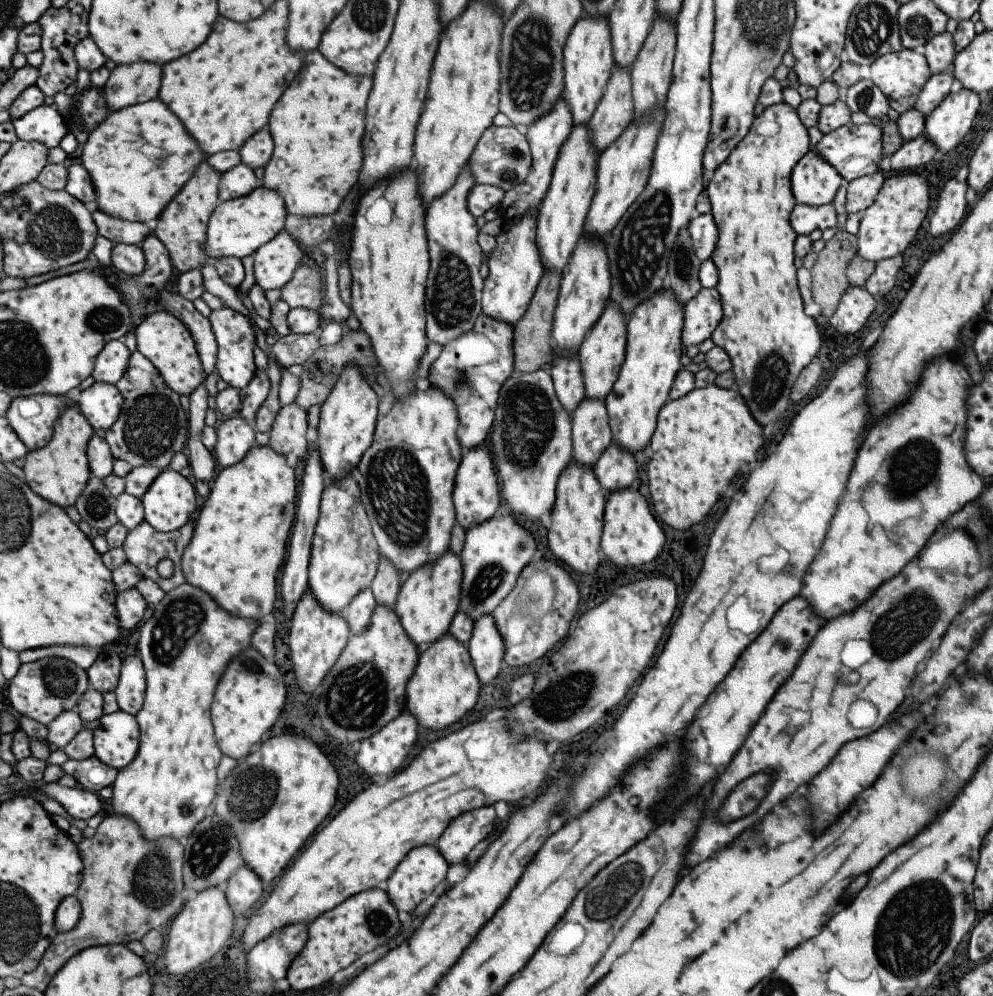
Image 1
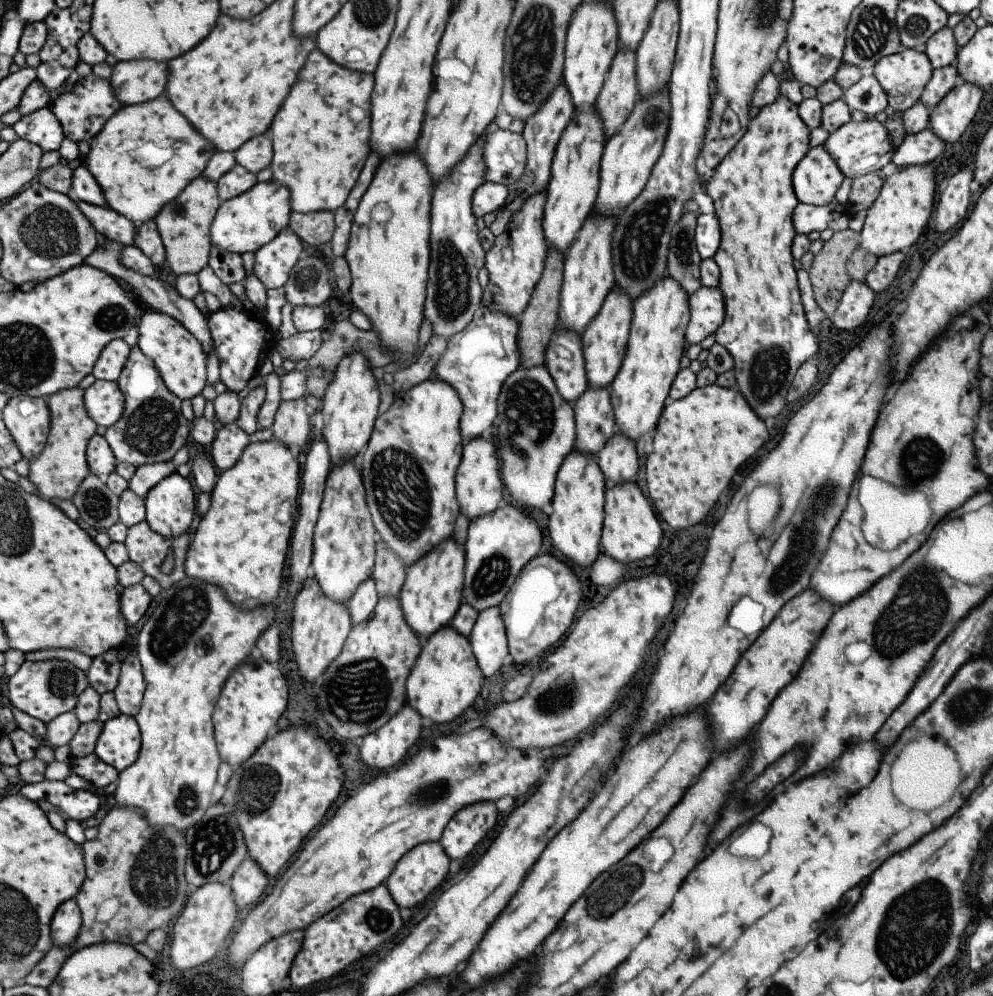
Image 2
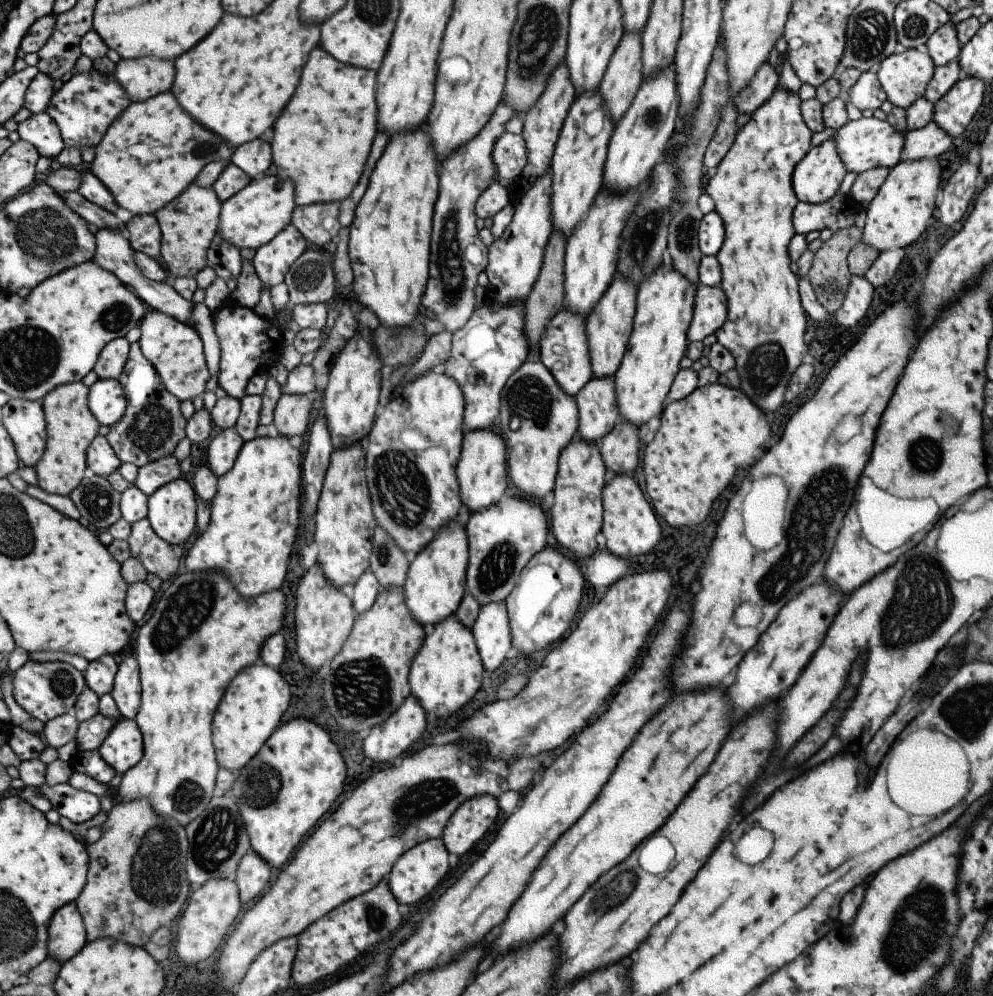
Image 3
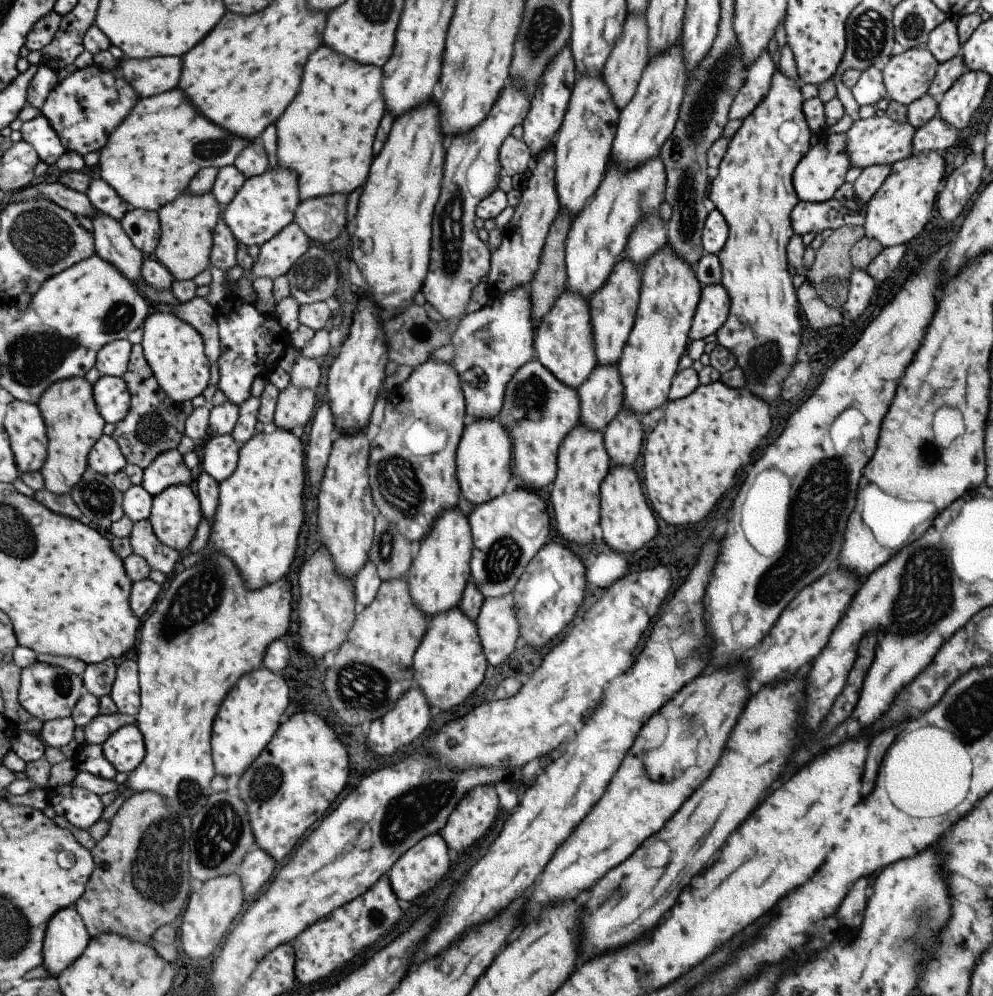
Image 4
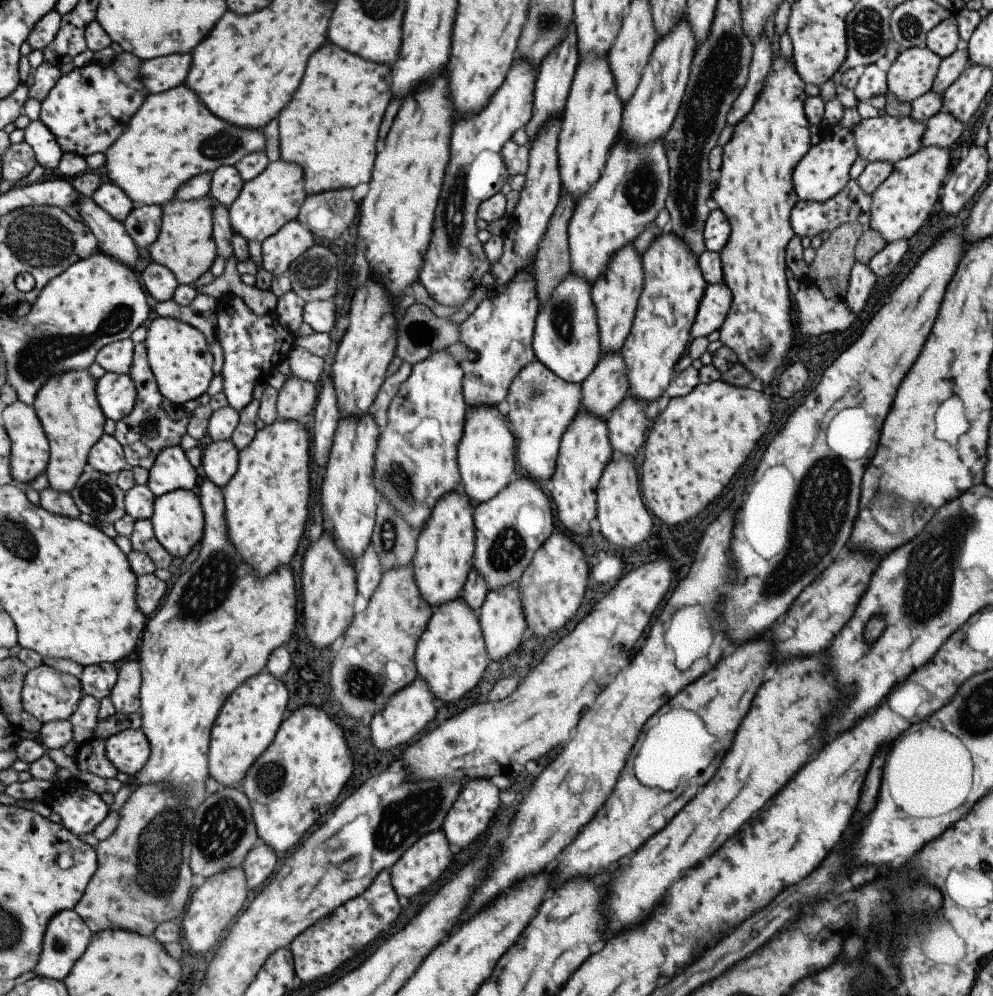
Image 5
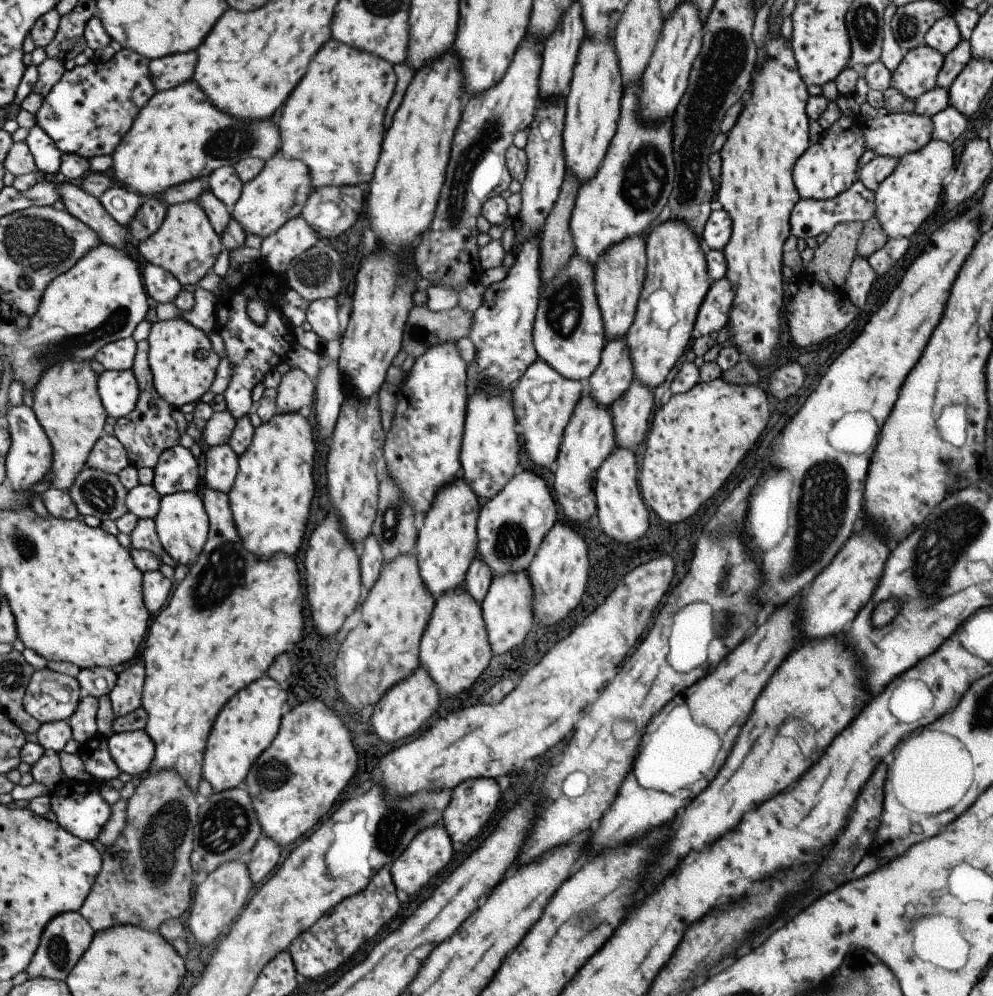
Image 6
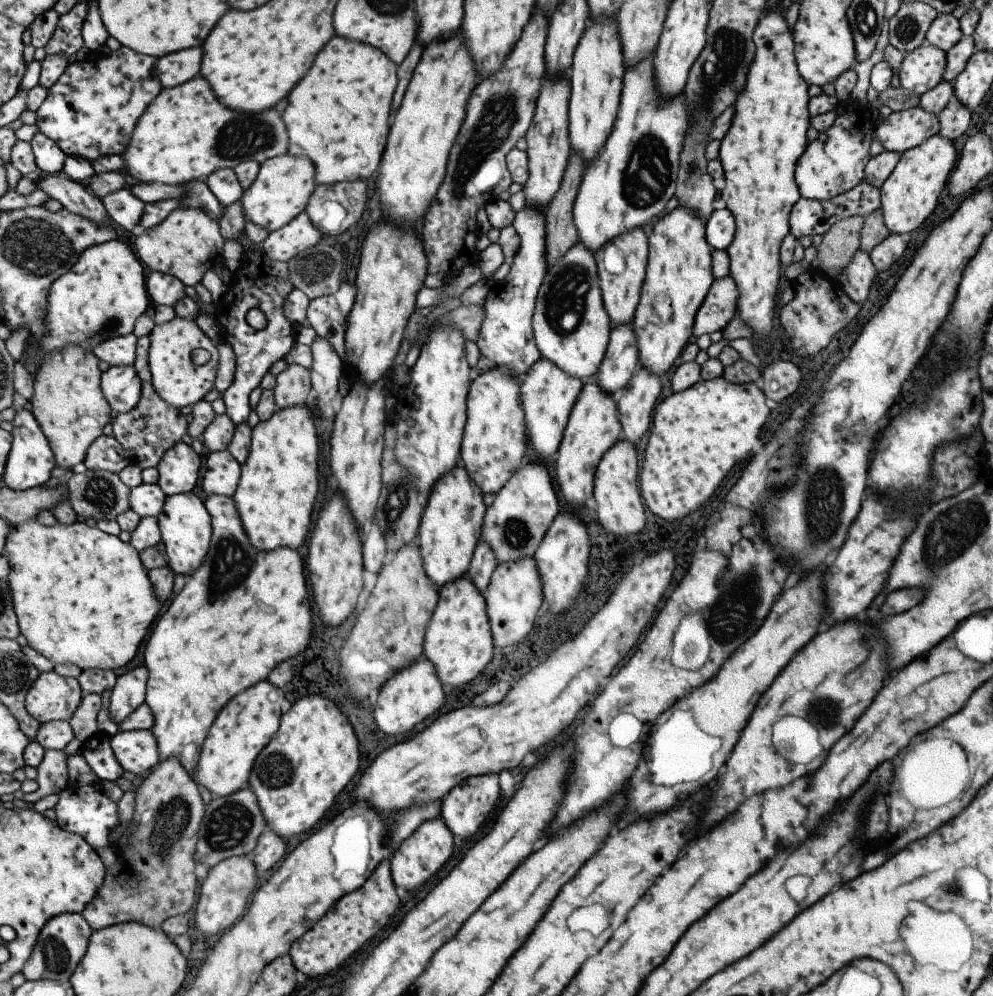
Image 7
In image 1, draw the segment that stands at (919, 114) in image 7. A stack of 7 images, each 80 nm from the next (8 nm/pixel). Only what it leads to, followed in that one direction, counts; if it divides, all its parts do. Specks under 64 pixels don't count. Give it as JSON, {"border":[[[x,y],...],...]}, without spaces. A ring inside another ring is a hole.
{"border":[[[849,121],[839,128],[825,133],[815,146],[811,146],[847,182],[874,173],[882,159],[882,130],[872,123],[855,125]]]}

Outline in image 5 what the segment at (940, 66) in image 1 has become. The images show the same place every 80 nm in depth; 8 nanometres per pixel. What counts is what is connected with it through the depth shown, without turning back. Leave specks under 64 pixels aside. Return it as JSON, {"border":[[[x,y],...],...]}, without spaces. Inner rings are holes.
{"border":[[[953,15],[939,21],[926,34],[925,46],[940,59],[949,56],[961,44],[958,28]]]}

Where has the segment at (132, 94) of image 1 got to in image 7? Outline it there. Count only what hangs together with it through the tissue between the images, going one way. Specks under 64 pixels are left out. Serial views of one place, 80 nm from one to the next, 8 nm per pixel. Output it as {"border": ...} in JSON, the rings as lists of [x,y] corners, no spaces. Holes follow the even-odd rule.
{"border":[[[201,48],[181,49],[156,59],[156,73],[162,88],[171,88],[193,77],[200,72]]]}

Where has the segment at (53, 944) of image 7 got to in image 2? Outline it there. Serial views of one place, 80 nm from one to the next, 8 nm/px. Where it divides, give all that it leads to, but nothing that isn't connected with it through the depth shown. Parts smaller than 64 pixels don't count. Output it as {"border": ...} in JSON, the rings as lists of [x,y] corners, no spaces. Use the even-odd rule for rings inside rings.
{"border":[[[69,899],[63,903],[55,913],[53,920],[53,942],[63,948],[70,947],[78,932],[82,928],[82,915],[76,903],[76,899]]]}

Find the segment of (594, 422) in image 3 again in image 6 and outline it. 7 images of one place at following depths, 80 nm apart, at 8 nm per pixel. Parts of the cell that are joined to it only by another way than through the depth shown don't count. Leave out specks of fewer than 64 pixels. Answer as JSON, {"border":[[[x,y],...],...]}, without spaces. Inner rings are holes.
{"border":[[[623,337],[609,339],[600,354],[600,361],[597,368],[588,376],[584,382],[584,391],[591,395],[598,403],[610,408],[610,404],[621,396],[629,383],[634,379],[632,362],[628,355],[628,346]]]}

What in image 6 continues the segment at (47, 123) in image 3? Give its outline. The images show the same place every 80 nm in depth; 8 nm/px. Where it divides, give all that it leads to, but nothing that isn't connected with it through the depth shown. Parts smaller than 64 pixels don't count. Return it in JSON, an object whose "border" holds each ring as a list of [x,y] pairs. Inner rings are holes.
{"border":[[[35,124],[30,129],[30,135],[26,141],[35,157],[38,170],[47,174],[57,174],[62,170],[64,152],[48,132]]]}

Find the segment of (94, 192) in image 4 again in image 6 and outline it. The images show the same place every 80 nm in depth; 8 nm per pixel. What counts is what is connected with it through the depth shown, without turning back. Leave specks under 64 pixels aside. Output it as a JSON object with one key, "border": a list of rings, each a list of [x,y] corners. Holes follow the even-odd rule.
{"border":[[[113,186],[108,188],[97,199],[101,206],[107,211],[107,214],[123,228],[131,222],[137,209],[144,201],[144,197],[139,193],[133,193],[125,189],[125,186]]]}

